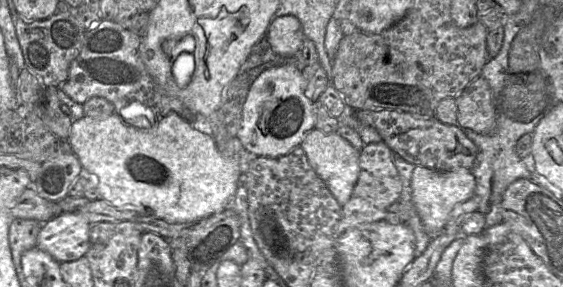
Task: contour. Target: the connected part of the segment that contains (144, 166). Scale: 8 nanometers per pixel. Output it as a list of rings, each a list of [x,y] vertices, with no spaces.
[[[117,112],[105,118],[83,116],[72,122],[68,141],[82,168],[97,177],[101,199],[170,223],[196,222],[229,208],[241,175],[236,154],[234,158],[224,157],[211,135],[195,129],[177,113],[169,113],[149,129],[128,124]]]

